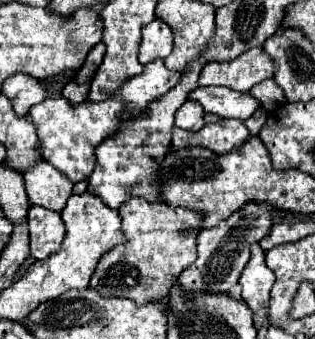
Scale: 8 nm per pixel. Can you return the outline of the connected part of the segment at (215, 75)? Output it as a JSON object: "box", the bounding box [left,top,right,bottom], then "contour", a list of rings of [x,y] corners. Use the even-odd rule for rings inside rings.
{"box":[199,48,273,92],"contour":[[[251,48],[229,62],[207,62],[201,70],[199,84],[219,84],[237,92],[249,92],[263,78],[273,76],[273,62],[263,48]]]}

